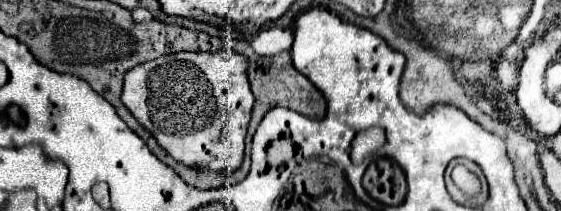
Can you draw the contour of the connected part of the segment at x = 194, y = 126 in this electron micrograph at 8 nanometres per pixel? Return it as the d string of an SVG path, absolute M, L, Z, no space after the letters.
M177 52L151 60L149 68L133 68L125 74L125 86L121 94L129 112L147 128L155 140L179 162L191 168L211 168L217 172L237 170L243 162L245 134L251 120L253 92L247 80L247 58L229 52Z

